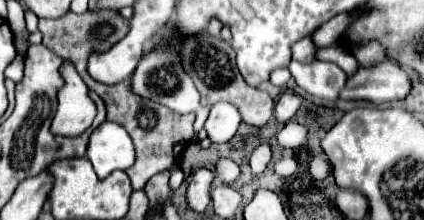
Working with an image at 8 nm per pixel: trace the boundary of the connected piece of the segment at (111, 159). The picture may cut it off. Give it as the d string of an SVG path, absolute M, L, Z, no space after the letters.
M103 122L91 132L85 156L99 178L107 178L115 170L127 170L135 162L131 136L115 122Z

